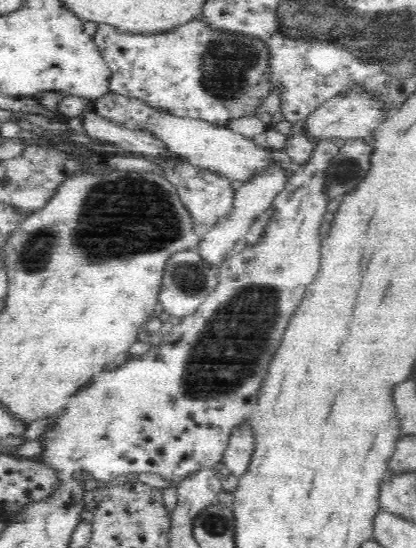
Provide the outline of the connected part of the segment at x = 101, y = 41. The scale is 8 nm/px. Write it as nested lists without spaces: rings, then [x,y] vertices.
[[[204,16],[159,34],[127,34],[110,25],[96,24],[91,41],[98,48],[99,57],[109,69],[107,91],[110,94],[137,99],[157,113],[199,119],[216,126],[227,127],[234,119],[258,115],[258,109],[261,109],[264,99],[274,87],[268,76],[268,44],[242,32],[210,28]]]

